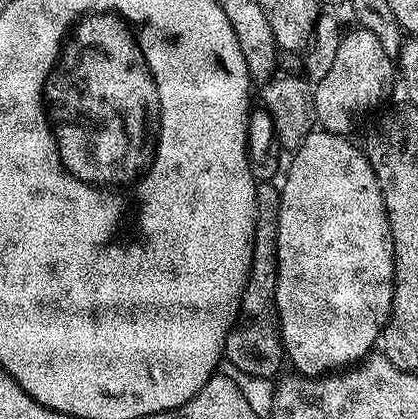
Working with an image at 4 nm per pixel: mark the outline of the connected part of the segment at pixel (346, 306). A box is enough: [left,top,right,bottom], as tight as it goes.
[276,127,394,371]

